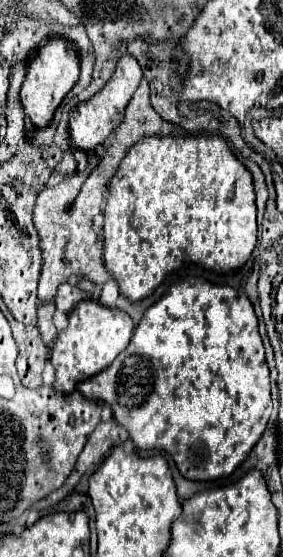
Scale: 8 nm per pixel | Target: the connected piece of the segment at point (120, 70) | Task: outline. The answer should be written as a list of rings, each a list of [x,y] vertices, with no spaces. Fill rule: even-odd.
[[[125,54],[119,58],[117,62],[117,68],[115,68],[115,74],[111,76],[111,80],[103,86],[103,90],[99,90],[91,100],[87,102],[81,102],[75,112],[69,112],[69,132],[71,132],[71,140],[75,142],[75,146],[79,150],[93,150],[95,146],[103,144],[105,138],[121,124],[123,120],[123,112],[125,112],[125,106],[127,102],[131,100],[133,92],[137,90],[139,82],[143,78],[143,72],[137,64],[137,60],[131,56],[131,54]]]

